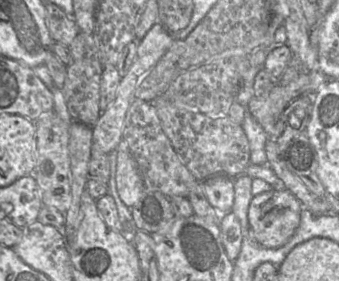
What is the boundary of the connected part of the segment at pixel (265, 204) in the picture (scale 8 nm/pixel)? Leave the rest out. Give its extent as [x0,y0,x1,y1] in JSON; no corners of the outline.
[248,189,301,246]

